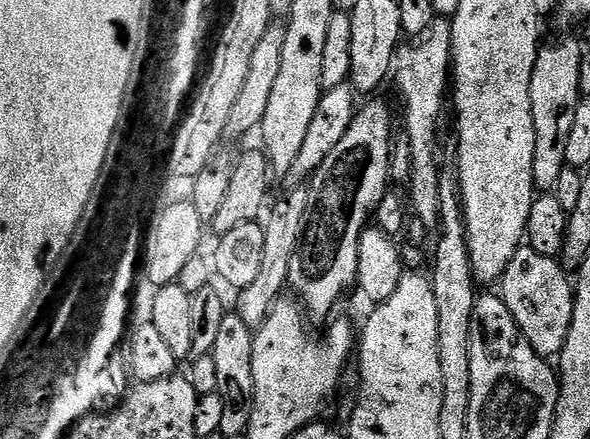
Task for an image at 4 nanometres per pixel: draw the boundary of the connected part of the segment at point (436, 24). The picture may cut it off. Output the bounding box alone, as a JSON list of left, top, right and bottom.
[392,16,452,219]

